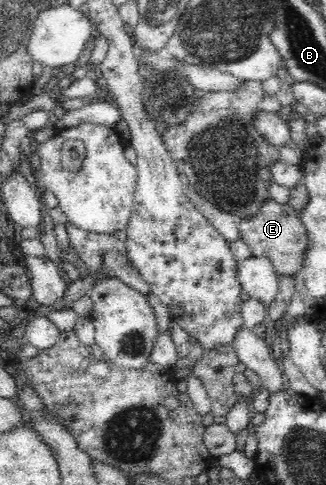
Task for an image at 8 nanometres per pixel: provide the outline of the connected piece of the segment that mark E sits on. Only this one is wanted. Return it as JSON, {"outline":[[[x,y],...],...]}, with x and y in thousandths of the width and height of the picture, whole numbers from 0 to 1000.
{"outline":[[[822,410],[794,439],[733,454],[733,485],[770,513],[773,528],[825,534],[856,567],[902,569],[929,553],[945,499],[942,476],[917,439],[880,419],[856,421]]]}

